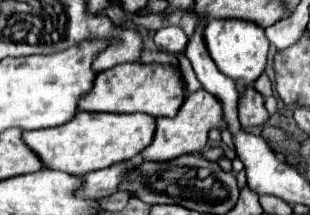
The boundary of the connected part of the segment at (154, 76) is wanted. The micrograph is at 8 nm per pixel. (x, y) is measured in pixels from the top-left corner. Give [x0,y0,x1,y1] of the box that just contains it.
[79,65,185,117]

